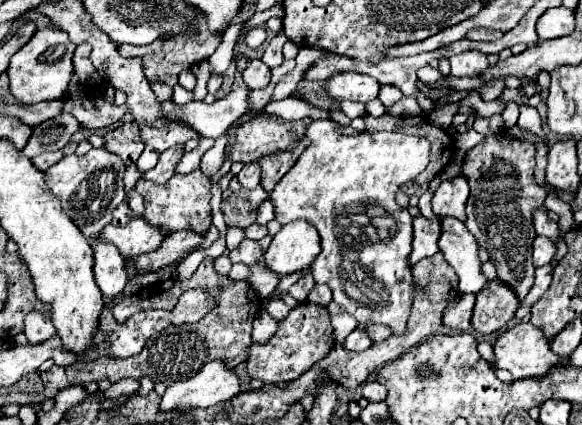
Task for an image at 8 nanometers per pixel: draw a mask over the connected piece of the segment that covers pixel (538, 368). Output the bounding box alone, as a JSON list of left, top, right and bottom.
[494,320,566,380]

